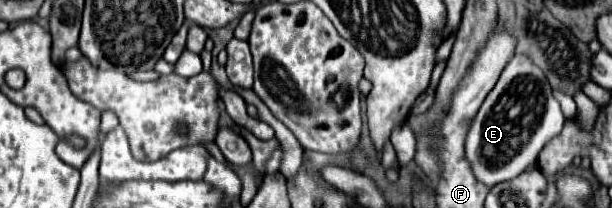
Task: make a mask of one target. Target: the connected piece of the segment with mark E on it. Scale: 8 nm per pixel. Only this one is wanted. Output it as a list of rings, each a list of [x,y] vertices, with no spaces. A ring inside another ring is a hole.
[[[515,55],[499,75],[495,89],[491,89],[487,101],[483,101],[467,131],[465,153],[467,161],[471,161],[471,171],[475,171],[475,177],[487,187],[515,179],[537,161],[543,145],[559,135],[563,123],[565,115],[553,97],[545,73],[525,55]]]

